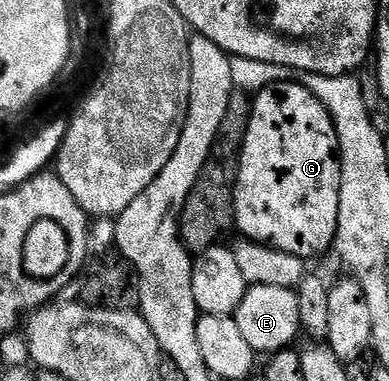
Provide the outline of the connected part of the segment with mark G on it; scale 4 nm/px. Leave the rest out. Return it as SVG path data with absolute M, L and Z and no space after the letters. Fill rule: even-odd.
M290 81L287 83L271 83L267 89L256 92L251 99L253 112L249 118L249 128L245 144L241 147L241 158L237 169L237 188L235 197L235 227L241 230L246 240L251 243L264 243L266 247L274 247L283 253L291 253L306 261L312 260L312 255L321 255L334 246L337 237L337 222L339 221L339 193L341 192L341 161L337 149L337 130L327 109L311 92L305 88L304 82Z

